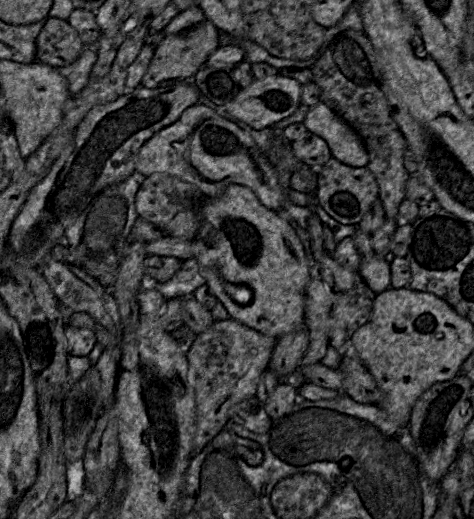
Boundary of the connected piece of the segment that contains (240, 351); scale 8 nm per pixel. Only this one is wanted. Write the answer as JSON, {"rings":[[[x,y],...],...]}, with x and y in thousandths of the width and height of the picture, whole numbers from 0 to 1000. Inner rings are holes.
{"rings":[[[492,613],[451,618],[445,630],[414,647],[395,676],[397,728],[414,767],[405,882],[475,825],[485,788],[540,759],[546,730],[565,709],[582,661],[584,651],[561,647]]]}

